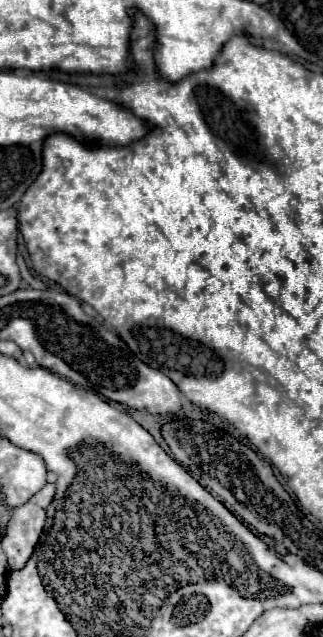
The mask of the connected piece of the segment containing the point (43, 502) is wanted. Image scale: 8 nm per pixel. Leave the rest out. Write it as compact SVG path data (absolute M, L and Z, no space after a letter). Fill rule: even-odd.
M47 483L35 497L33 497L33 503L37 503L39 507L47 507L51 501L53 501L53 495L55 495L55 485L51 485L51 483Z

